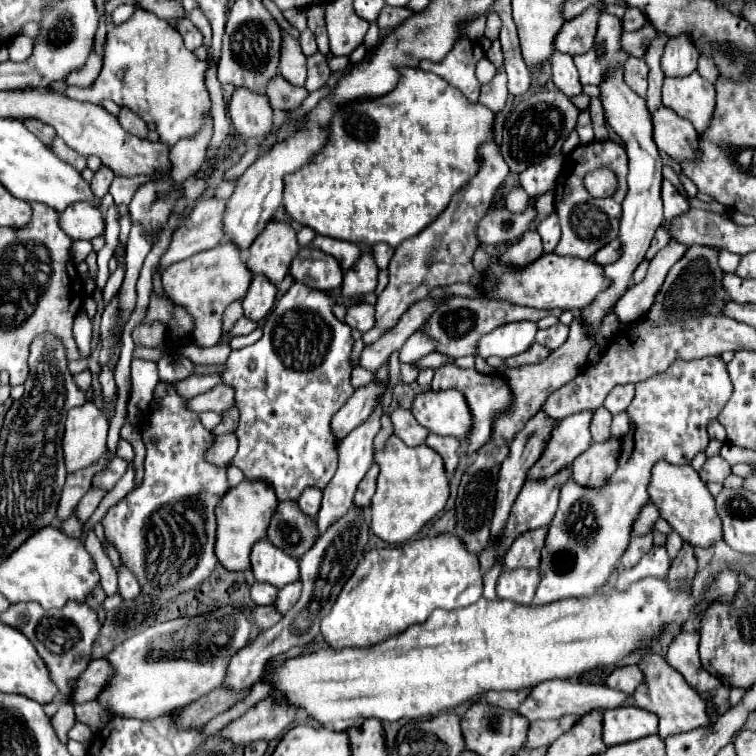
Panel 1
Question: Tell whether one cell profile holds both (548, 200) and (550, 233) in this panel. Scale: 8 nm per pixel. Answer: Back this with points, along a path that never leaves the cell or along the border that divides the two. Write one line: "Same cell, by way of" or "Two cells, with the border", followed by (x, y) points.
Two cells, with the border (535, 230), (537, 224), (540, 223), (540, 221), (543, 218), (545, 218), (545, 216), (548, 216), (549, 214), (555, 212)

